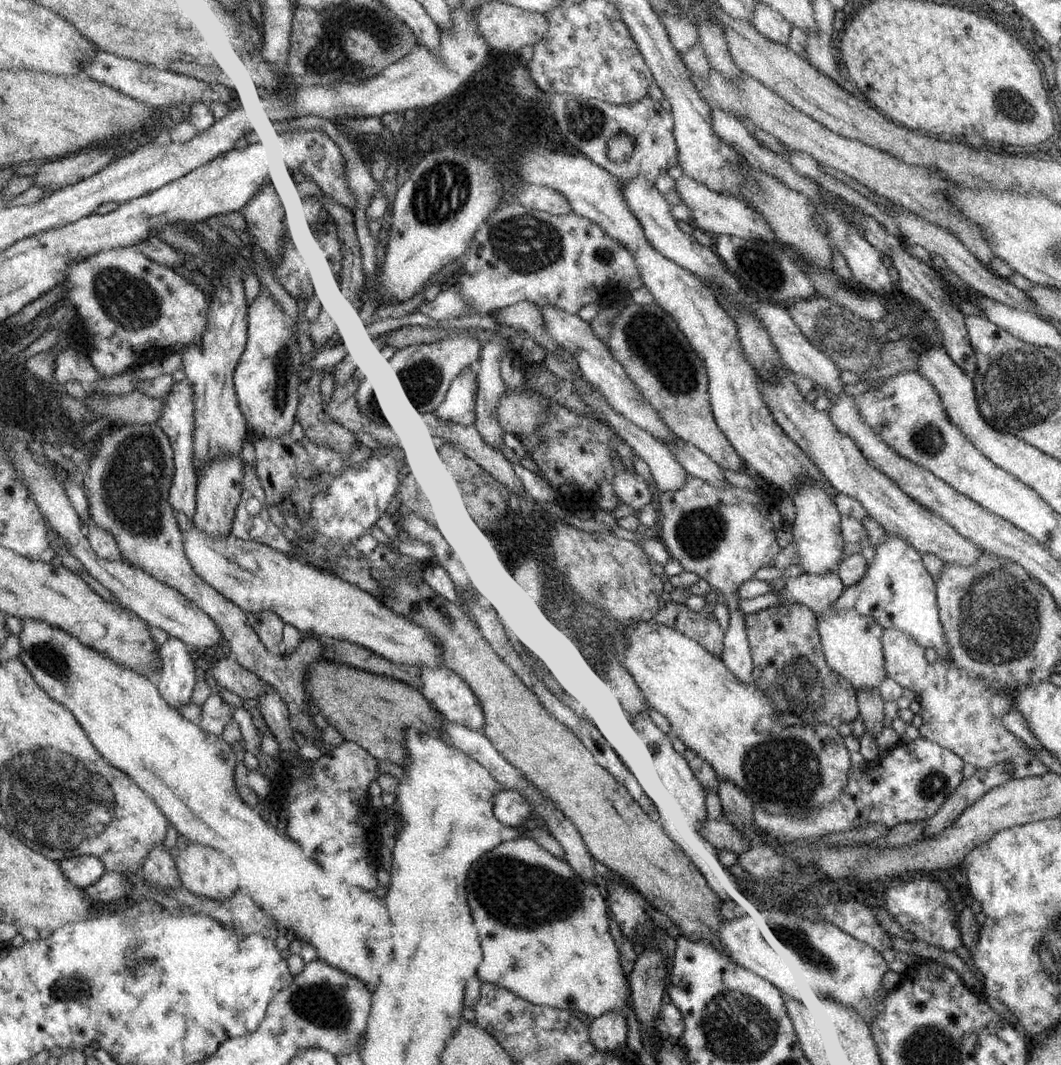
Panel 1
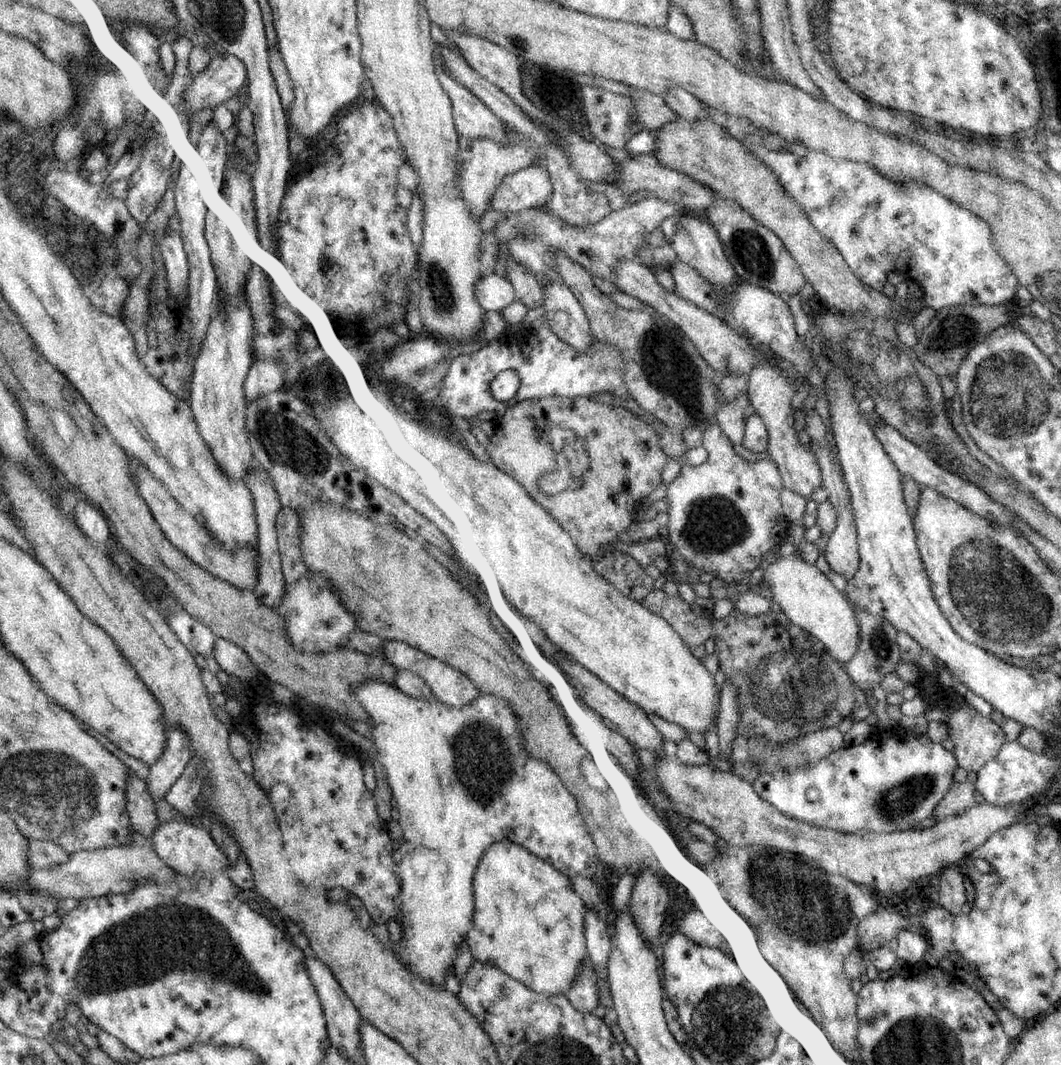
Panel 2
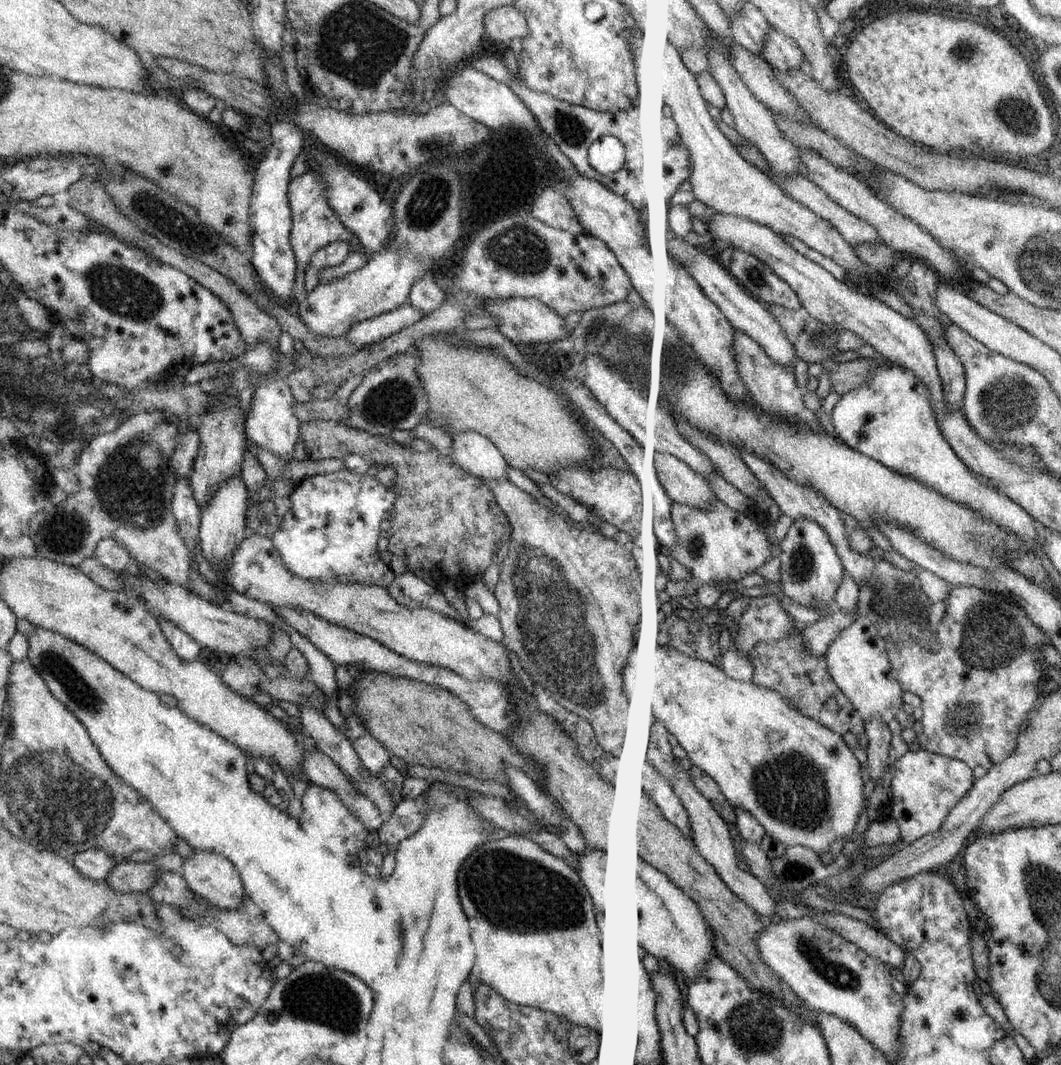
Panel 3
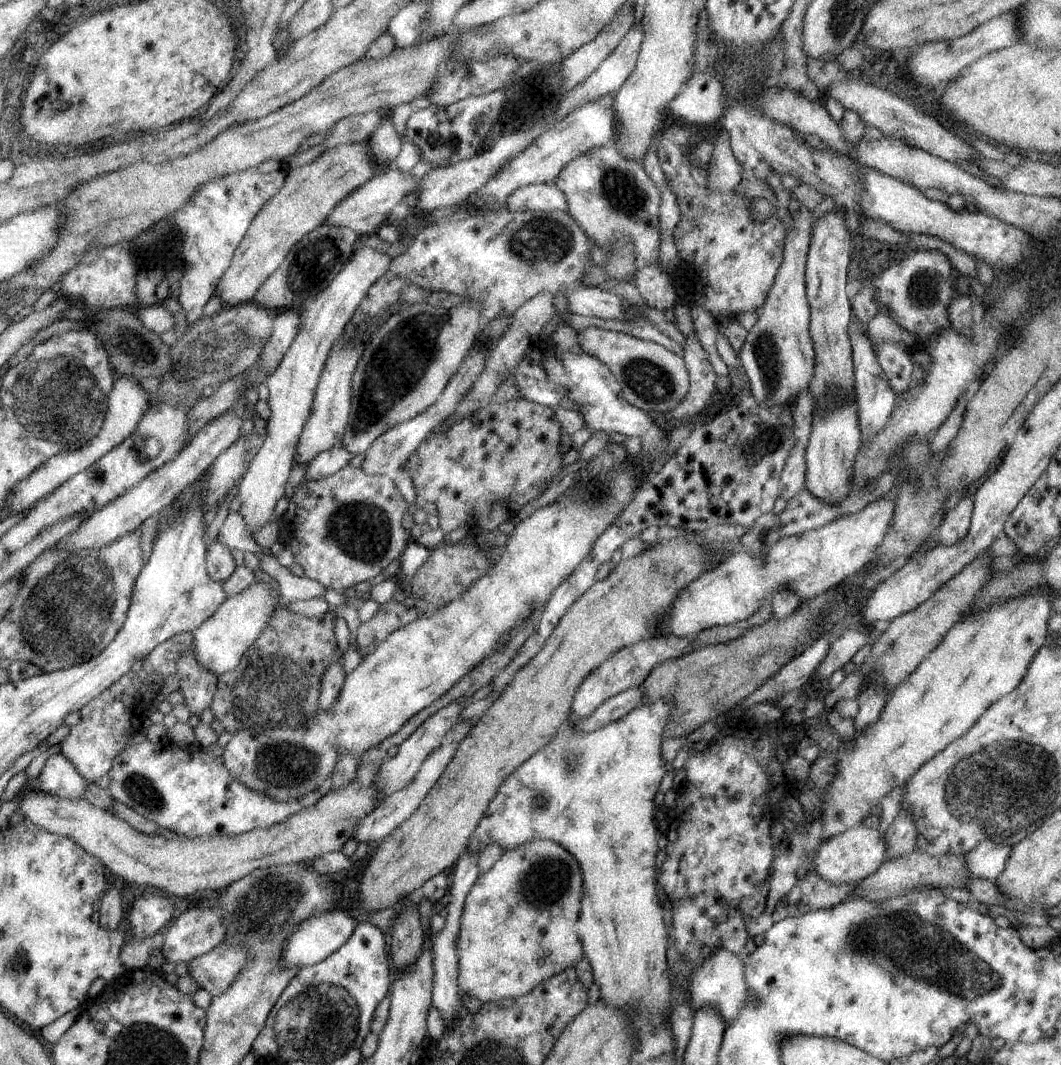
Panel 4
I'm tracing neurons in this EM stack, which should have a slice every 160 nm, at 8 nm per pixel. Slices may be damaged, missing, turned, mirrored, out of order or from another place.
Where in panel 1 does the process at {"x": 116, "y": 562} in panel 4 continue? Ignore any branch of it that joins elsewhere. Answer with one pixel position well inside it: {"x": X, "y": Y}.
{"x": 1001, "y": 630}

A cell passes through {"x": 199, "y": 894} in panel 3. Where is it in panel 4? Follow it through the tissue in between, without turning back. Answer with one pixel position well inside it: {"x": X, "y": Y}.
{"x": 854, "y": 855}

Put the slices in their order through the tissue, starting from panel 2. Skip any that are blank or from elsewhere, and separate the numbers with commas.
2, 4, 1, 3

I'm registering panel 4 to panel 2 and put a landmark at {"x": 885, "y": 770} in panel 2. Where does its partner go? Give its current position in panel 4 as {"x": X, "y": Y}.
{"x": 181, "y": 774}

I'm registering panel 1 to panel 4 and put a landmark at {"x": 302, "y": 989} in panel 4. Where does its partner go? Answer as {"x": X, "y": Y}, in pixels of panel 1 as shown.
{"x": 756, "y": 990}

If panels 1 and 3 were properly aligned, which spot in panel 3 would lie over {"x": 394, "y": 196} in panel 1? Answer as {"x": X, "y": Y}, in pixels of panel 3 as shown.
{"x": 386, "y": 199}

